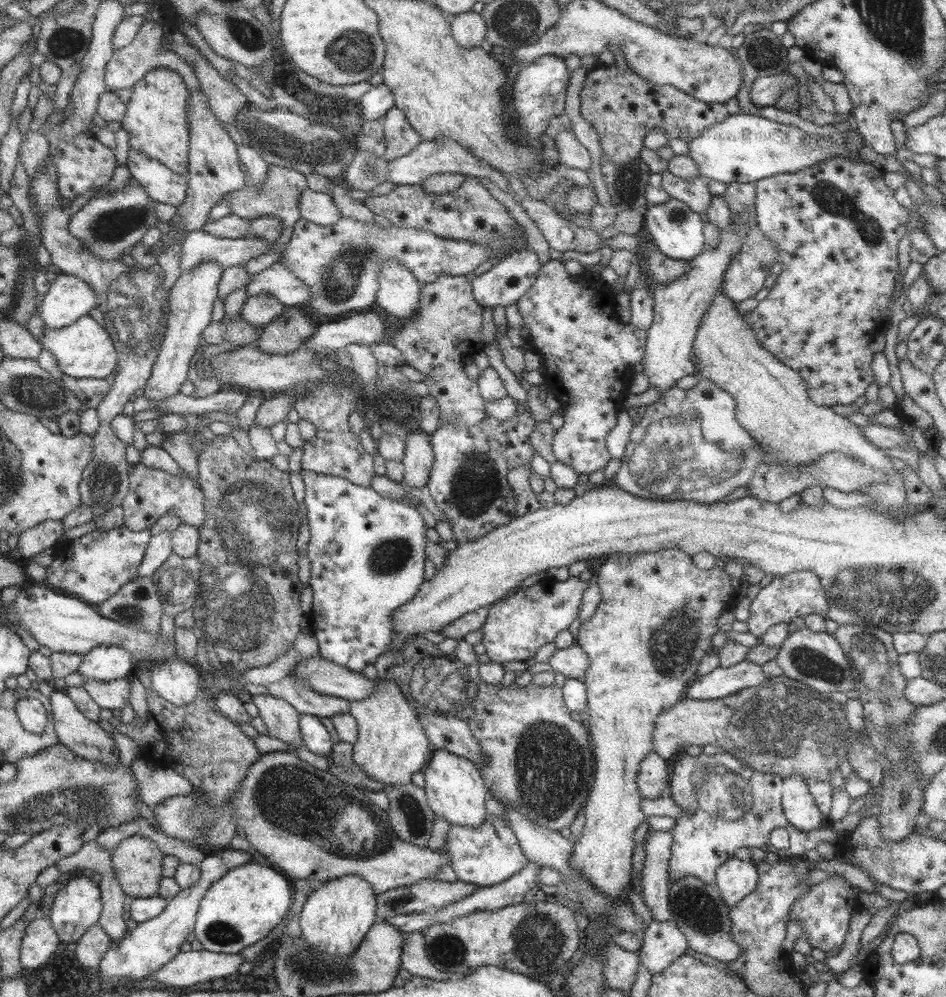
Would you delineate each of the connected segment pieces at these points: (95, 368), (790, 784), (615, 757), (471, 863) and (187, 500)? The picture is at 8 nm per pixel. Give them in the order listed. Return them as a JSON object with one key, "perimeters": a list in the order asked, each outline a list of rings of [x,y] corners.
{"perimeters":[[[[91,316],[80,318],[75,324],[65,328],[51,328],[44,325],[44,335],[41,338],[44,350],[49,350],[56,359],[63,374],[81,379],[103,380],[109,374],[117,372],[119,364],[111,336]]],[[[802,776],[783,777],[781,782],[781,801],[788,823],[801,832],[819,829],[820,810],[817,810],[815,801],[811,800]]],[[[669,548],[659,550],[657,552],[634,552],[634,554],[615,553],[607,555],[604,563],[599,567],[592,580],[599,587],[601,600],[597,606],[595,613],[591,619],[583,622],[579,626],[578,636],[576,637],[577,646],[585,652],[589,660],[589,667],[585,669],[583,681],[586,686],[587,706],[584,711],[587,712],[587,727],[590,736],[593,756],[595,757],[595,771],[593,777],[593,786],[589,791],[589,798],[586,800],[583,815],[585,817],[585,824],[580,832],[580,837],[574,842],[572,846],[572,853],[569,856],[569,868],[578,872],[578,875],[583,875],[601,894],[604,894],[609,900],[615,901],[615,898],[625,890],[625,886],[629,883],[632,870],[632,854],[633,847],[636,846],[632,839],[632,834],[635,828],[641,824],[645,816],[640,808],[640,800],[642,797],[639,793],[639,788],[636,787],[636,772],[641,759],[644,758],[648,752],[652,751],[652,734],[653,727],[656,720],[663,712],[669,712],[669,709],[677,702],[683,699],[681,692],[685,690],[687,682],[693,682],[695,678],[695,670],[699,670],[701,659],[708,654],[711,648],[709,638],[718,631],[717,616],[719,612],[731,602],[731,581],[727,578],[727,573],[724,569],[715,565],[713,568],[705,570],[705,568],[697,568],[697,560],[693,560],[693,556],[689,556],[681,548]]],[[[487,815],[483,824],[471,828],[448,824],[443,852],[449,856],[450,867],[456,880],[487,887],[508,879],[528,864],[515,833],[508,823],[498,816]]],[[[143,465],[134,466],[129,475],[129,492],[124,498],[123,518],[124,525],[128,529],[140,530],[151,529],[151,526],[172,512],[177,518],[179,524],[186,524],[198,528],[204,520],[204,496],[198,484],[185,477],[184,472],[181,475],[173,475],[173,471],[162,471],[161,468],[145,467]]]]}

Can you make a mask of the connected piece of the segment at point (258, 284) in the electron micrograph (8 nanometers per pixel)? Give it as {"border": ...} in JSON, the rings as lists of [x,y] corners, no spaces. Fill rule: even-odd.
{"border":[[[281,261],[272,263],[254,275],[252,281],[245,286],[246,296],[267,293],[274,296],[283,306],[302,306],[310,300],[312,294],[309,289],[299,280]]]}

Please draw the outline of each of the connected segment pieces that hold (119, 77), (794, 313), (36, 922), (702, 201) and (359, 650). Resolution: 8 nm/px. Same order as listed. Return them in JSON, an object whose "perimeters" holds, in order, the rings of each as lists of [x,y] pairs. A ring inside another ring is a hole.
{"perimeters":[[[[144,21],[135,33],[134,39],[125,48],[116,49],[114,57],[108,62],[106,68],[106,83],[109,90],[113,90],[113,92],[125,89],[131,90],[135,82],[141,80],[147,72],[153,69],[169,69],[181,75],[181,79],[188,91],[199,91],[199,82],[193,74],[191,66],[173,51],[158,49],[160,48],[159,44],[161,44],[162,36],[162,24],[155,21]]],[[[833,157],[831,160],[821,160],[817,166],[793,172],[793,174],[769,176],[769,178],[760,179],[755,184],[754,219],[759,225],[760,232],[765,234],[765,237],[769,238],[773,245],[777,245],[776,263],[782,267],[773,286],[768,290],[767,296],[760,300],[753,310],[746,312],[743,319],[751,324],[756,339],[763,344],[764,348],[767,348],[769,353],[803,377],[805,385],[808,386],[809,399],[817,405],[825,407],[833,406],[833,404],[852,404],[855,398],[863,396],[865,388],[871,384],[871,380],[874,380],[871,370],[867,368],[871,364],[871,356],[874,354],[869,350],[869,342],[873,340],[875,334],[879,334],[877,332],[879,324],[877,324],[877,320],[871,320],[871,318],[882,316],[890,302],[894,300],[891,284],[895,284],[895,276],[897,276],[897,242],[903,236],[907,220],[909,220],[907,211],[895,202],[893,192],[887,190],[887,186],[883,184],[881,170],[877,170],[865,162],[859,162],[859,160],[851,160],[851,157]]],[[[38,916],[28,926],[22,945],[22,966],[27,972],[47,964],[59,950],[62,940],[49,916]]],[[[667,170],[660,173],[661,187],[663,191],[675,200],[680,200],[696,212],[704,212],[711,202],[711,194],[707,188],[707,180],[703,177],[693,178],[693,180],[681,180],[677,176],[671,175]]],[[[301,469],[299,471],[304,484],[304,497],[307,513],[308,531],[310,534],[306,544],[306,556],[310,562],[309,589],[311,589],[312,610],[309,614],[311,633],[315,636],[315,641],[319,646],[319,656],[327,662],[333,662],[337,666],[345,667],[355,672],[360,672],[368,664],[376,663],[376,660],[389,650],[389,644],[393,644],[393,628],[396,626],[391,623],[394,612],[397,608],[409,603],[413,596],[420,590],[423,583],[423,544],[425,544],[425,524],[415,512],[415,507],[403,506],[399,502],[393,502],[389,498],[379,496],[373,492],[371,487],[362,487],[353,484],[352,481],[345,480],[344,477],[323,476],[321,473],[309,472]]]]}

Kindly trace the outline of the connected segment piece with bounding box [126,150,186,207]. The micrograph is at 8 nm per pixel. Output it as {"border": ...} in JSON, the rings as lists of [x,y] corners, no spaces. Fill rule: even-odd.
{"border":[[[127,150],[127,169],[149,198],[160,204],[177,207],[186,195],[186,179],[173,174],[154,158],[149,158],[135,150]]]}

